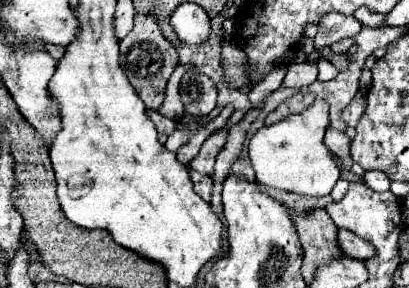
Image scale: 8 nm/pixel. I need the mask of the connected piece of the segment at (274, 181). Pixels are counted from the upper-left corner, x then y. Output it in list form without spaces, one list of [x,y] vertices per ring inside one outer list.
[[[314,100],[312,106],[300,114],[292,114],[272,126],[262,126],[250,140],[248,152],[256,170],[256,180],[286,192],[304,196],[328,196],[340,178],[340,166],[324,144],[324,132],[330,124],[328,102]]]

